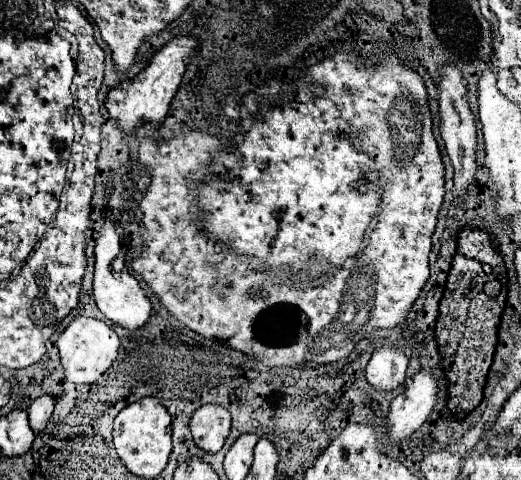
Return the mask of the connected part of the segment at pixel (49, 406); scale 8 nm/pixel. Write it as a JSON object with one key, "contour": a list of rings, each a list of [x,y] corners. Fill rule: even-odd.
{"contour":[[[48,394],[36,398],[36,400],[30,404],[30,408],[28,408],[28,422],[30,422],[30,428],[32,428],[36,434],[40,434],[40,432],[46,428],[48,420],[50,420],[50,416],[52,416],[52,410],[54,410],[54,398],[48,396]]]}

